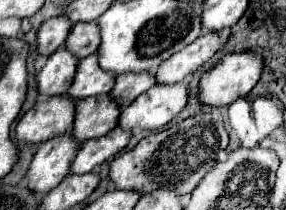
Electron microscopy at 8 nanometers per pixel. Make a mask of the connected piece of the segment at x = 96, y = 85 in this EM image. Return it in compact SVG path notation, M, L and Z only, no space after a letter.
M92 54L78 64L74 82L68 88L66 96L70 96L72 100L84 100L90 96L108 94L114 86L114 78L116 78L114 74L100 70L100 66L96 62L96 54Z

